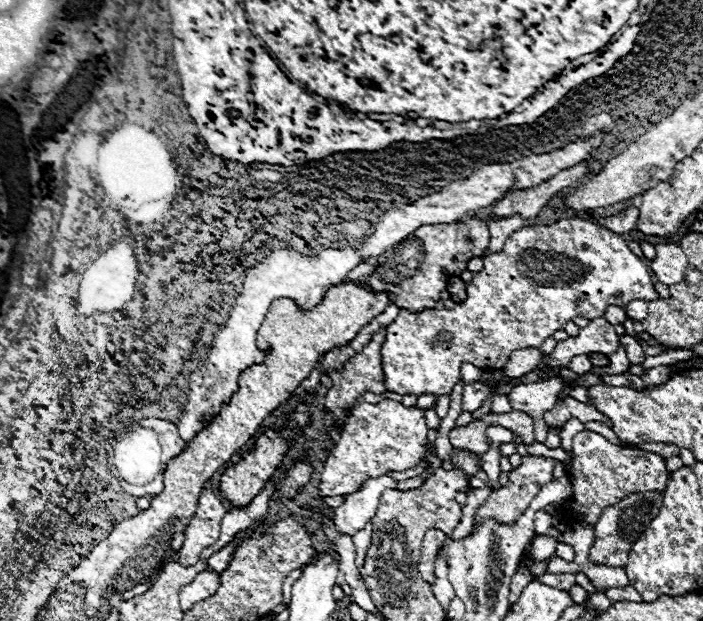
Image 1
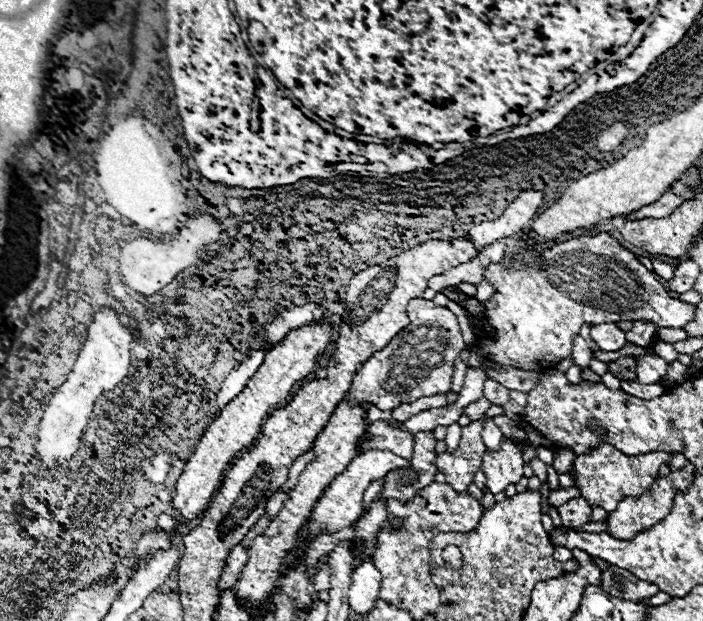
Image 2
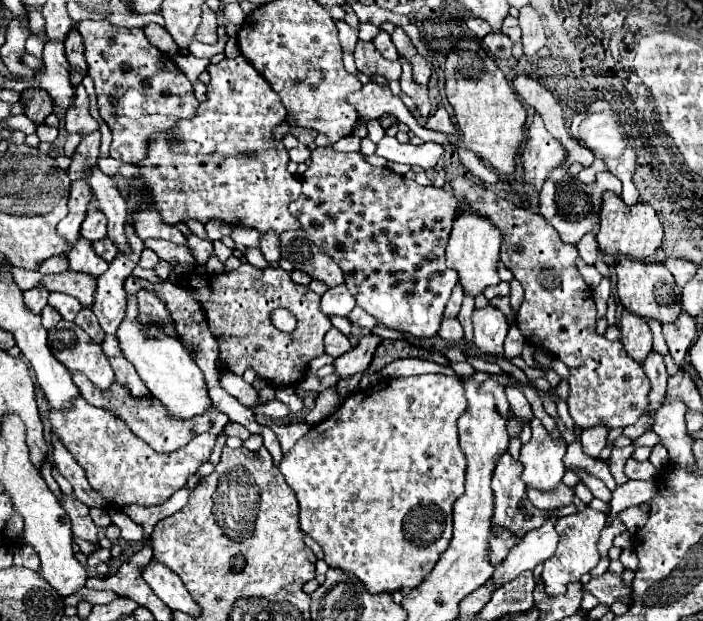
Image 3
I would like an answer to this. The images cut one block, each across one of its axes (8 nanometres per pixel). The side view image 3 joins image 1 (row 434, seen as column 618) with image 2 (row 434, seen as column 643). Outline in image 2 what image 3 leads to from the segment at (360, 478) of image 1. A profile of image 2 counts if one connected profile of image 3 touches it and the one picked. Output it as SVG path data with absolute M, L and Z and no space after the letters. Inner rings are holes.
M376 420L366 430L370 434L368 440L362 442L362 452L368 450L390 450L396 456L412 458L414 454L414 434L404 432L398 422L384 422Z

